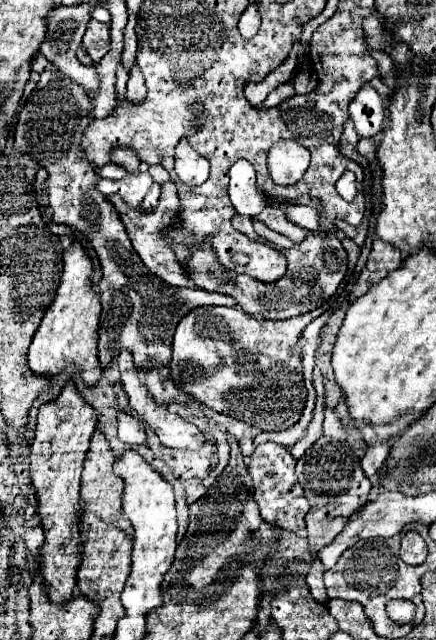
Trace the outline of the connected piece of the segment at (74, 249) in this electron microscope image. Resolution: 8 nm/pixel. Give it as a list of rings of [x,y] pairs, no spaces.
[[[72,241],[68,249],[64,249],[64,269],[60,277],[60,285],[56,291],[56,299],[52,307],[44,313],[40,327],[32,339],[28,351],[28,363],[34,373],[40,375],[58,375],[62,367],[76,365],[84,383],[94,385],[100,375],[102,367],[98,361],[98,327],[100,327],[100,295],[92,289],[92,261],[86,249]]]

